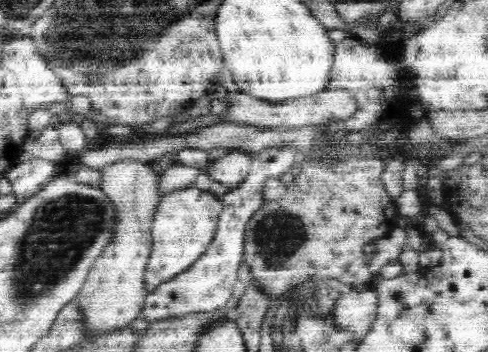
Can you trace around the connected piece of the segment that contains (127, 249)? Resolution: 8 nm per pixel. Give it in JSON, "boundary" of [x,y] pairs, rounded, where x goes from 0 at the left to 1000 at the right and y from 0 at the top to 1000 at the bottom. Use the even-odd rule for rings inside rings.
{"boundary":[[[242,452],[234,463],[221,463],[205,477],[203,534],[221,563],[227,597],[232,599],[234,645],[221,690],[213,696],[209,719],[197,730],[193,753],[180,773],[180,793],[166,815],[164,844],[158,841],[172,892],[176,892],[176,946],[217,943],[254,932],[273,906],[281,906],[281,889],[295,855],[299,832],[293,801],[293,781],[311,713],[314,631],[324,599],[330,557],[336,543],[328,540],[328,514],[336,483],[324,483],[318,469],[301,457],[281,452]]]}

